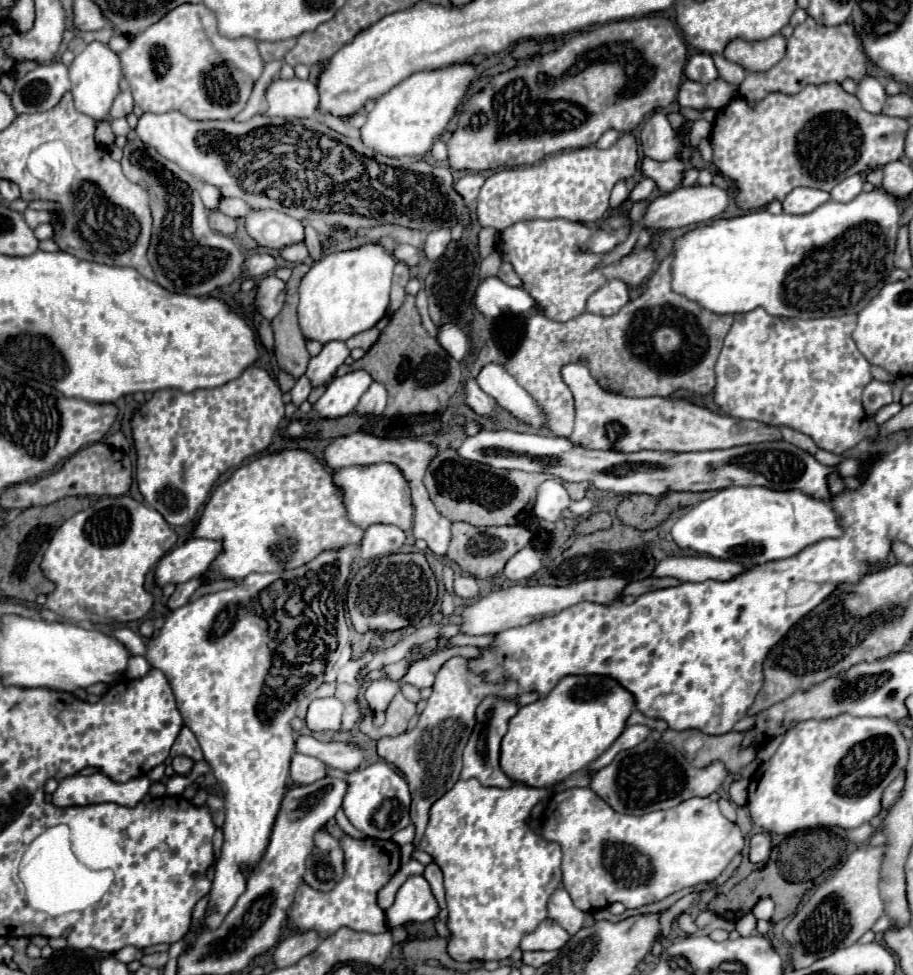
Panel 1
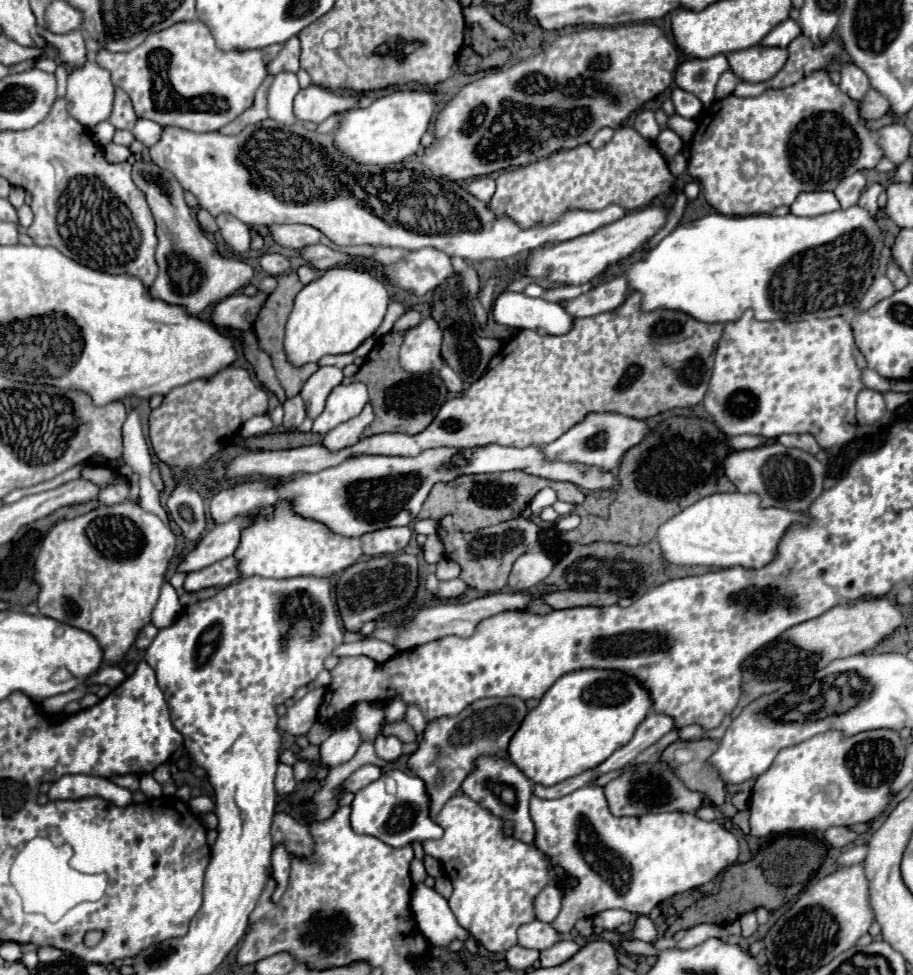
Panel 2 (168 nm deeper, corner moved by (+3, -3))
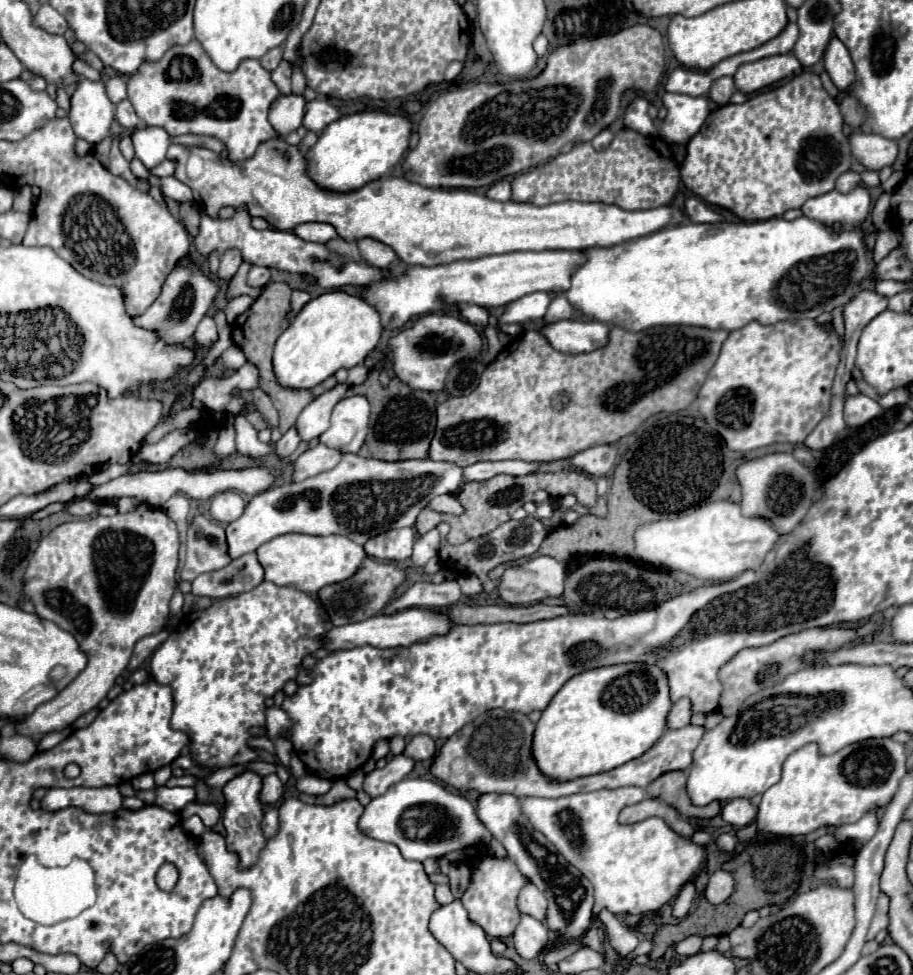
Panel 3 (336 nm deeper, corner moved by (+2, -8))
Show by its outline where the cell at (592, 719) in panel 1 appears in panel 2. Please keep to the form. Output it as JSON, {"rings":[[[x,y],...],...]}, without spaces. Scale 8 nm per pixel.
{"rings":[[[582,669],[562,675],[540,699],[538,707],[528,711],[518,731],[512,735],[508,745],[508,759],[534,783],[556,785],[568,777],[574,777],[586,769],[600,765],[608,755],[628,743],[636,727],[644,721],[652,707],[648,691],[640,687],[636,679],[622,671],[608,669]]]}

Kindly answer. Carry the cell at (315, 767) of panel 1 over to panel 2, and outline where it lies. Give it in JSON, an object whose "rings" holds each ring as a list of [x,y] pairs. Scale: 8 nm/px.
{"rings":[[[278,765],[278,773],[276,773],[276,791],[278,795],[288,795],[292,793],[296,787],[296,779],[294,779],[294,769],[292,765]]]}

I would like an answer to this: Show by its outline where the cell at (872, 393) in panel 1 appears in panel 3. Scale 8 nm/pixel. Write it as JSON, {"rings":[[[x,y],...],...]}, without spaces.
{"rings":[[[863,394],[847,396],[847,400],[845,400],[845,424],[851,428],[863,426],[881,414],[883,414],[883,408],[875,400],[871,400]]]}

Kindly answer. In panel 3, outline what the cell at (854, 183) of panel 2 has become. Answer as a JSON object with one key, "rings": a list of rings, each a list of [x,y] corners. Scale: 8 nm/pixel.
{"rings":[[[845,172],[837,178],[835,182],[835,190],[839,192],[851,192],[857,184],[861,184],[861,176],[857,172]]]}

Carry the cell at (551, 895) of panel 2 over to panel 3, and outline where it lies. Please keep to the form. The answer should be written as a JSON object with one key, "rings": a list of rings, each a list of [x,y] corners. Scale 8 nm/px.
{"rings":[[[527,882],[521,892],[519,892],[519,898],[517,898],[517,906],[519,906],[519,912],[523,914],[529,914],[537,920],[545,920],[547,916],[547,900],[545,900],[545,894],[531,882]]]}

